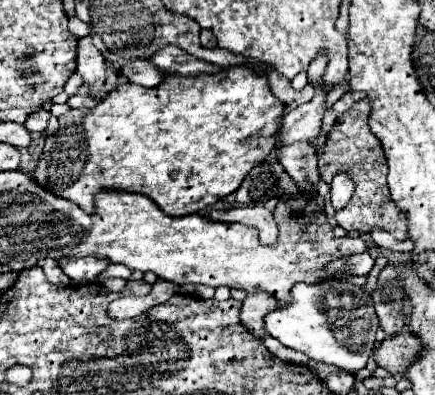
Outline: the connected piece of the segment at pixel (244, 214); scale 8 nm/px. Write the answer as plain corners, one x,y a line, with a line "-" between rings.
249,205
233,207
233,209
209,209
203,213
209,221
215,223
243,223
243,225
253,225
261,233
263,243
277,243
277,223
265,207
260,205

